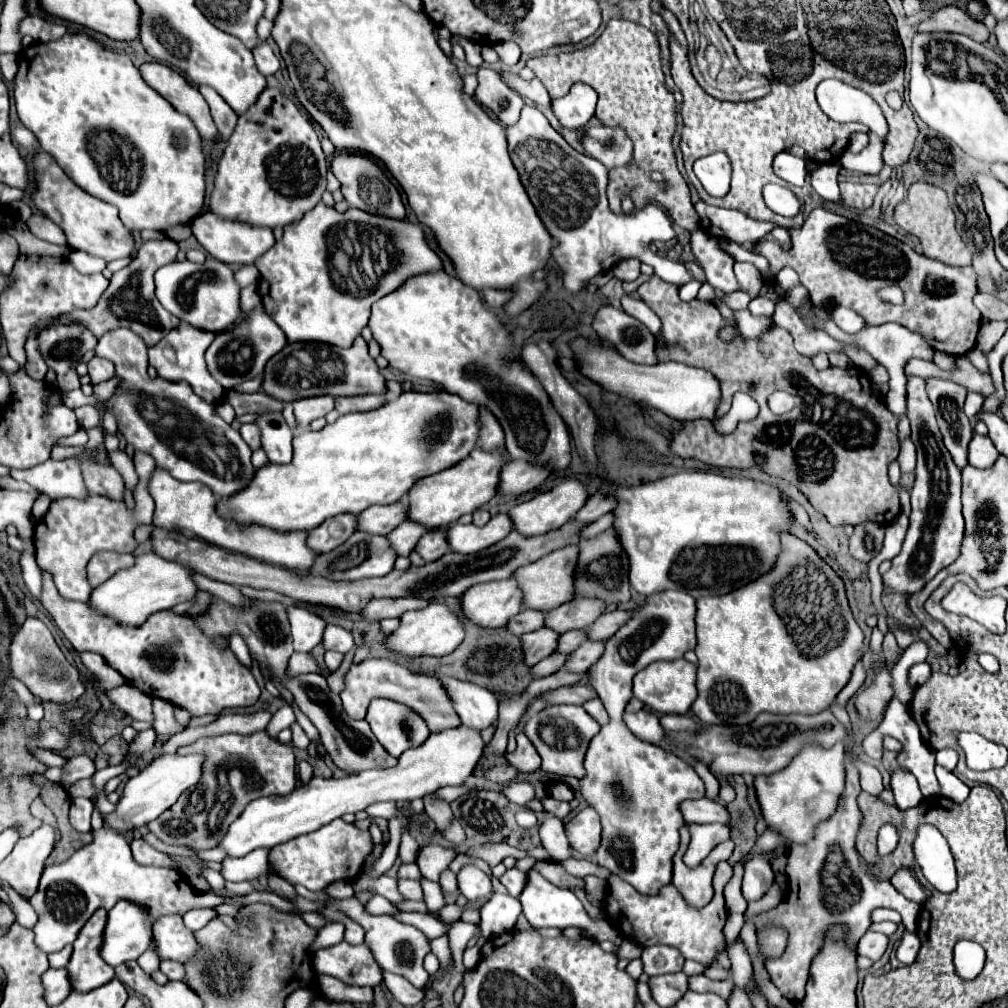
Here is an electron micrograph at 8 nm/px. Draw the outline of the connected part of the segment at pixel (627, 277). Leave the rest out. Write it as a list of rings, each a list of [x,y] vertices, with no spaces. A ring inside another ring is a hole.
[[[638,259],[623,260],[619,265],[615,265],[613,275],[621,281],[635,281],[641,274],[640,265],[641,262]]]

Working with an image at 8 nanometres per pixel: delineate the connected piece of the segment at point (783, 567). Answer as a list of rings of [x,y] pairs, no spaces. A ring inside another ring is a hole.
[[[783,535],[781,541],[783,541],[783,553],[779,557],[779,565],[775,565],[775,569],[771,573],[767,573],[767,577],[759,577],[759,581],[753,581],[751,585],[745,585],[743,589],[737,589],[735,593],[727,593],[723,597],[703,597],[697,601],[697,647],[695,647],[695,653],[699,657],[699,671],[697,671],[699,697],[695,699],[691,711],[695,713],[695,717],[699,721],[703,721],[707,725],[749,725],[759,713],[781,713],[781,715],[821,713],[833,705],[837,693],[847,685],[851,671],[861,657],[863,631],[851,615],[851,609],[849,609],[847,597],[845,597],[845,587],[843,587],[843,581],[839,579],[839,575],[833,573],[833,569],[827,563],[823,563],[821,557],[801,539],[797,539],[793,535]]]

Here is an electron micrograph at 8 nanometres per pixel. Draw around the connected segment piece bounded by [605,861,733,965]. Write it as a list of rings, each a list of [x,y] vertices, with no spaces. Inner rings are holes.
[[[723,861],[717,865],[715,871],[715,895],[703,909],[693,909],[687,905],[683,895],[673,887],[665,885],[659,897],[647,897],[625,881],[619,881],[615,875],[609,879],[609,897],[605,903],[607,921],[625,933],[625,937],[635,937],[641,947],[667,945],[681,951],[685,959],[693,959],[705,965],[715,961],[717,951],[723,949],[723,925],[727,921],[727,909],[723,899],[723,887],[727,885],[733,875],[733,867]]]

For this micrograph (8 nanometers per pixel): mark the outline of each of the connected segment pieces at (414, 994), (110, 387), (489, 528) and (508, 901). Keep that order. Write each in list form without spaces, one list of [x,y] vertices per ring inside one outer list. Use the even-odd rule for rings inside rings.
[[[383,971],[383,981],[387,985],[387,989],[391,991],[391,995],[405,1007],[413,1007],[417,1005],[419,1001],[425,999],[425,991],[423,989],[417,989],[413,987],[407,979],[399,977],[399,975],[393,975],[393,973],[387,973]],[[423,991],[423,993],[421,993]]]
[[[114,377],[113,379],[93,386],[93,395],[100,401],[107,401],[112,397],[110,395],[114,393],[119,382],[120,379],[118,377]]]
[[[499,513],[491,517],[491,521],[483,527],[477,525],[461,525],[455,523],[447,531],[447,539],[453,551],[457,553],[475,553],[481,549],[487,549],[499,541],[503,541],[513,531],[513,523],[509,513]]]
[[[495,893],[487,905],[481,909],[481,931],[485,939],[497,937],[499,933],[507,933],[515,927],[517,917],[521,915],[519,899],[503,893]]]

